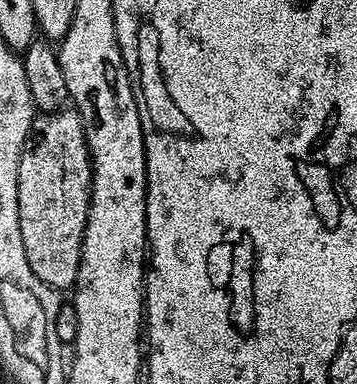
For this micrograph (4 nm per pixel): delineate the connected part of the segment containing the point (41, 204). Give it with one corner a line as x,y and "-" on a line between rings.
62,109
38,118
35,134
26,143
19,161
19,233
23,233
23,249
27,253
31,273
35,273
35,277
39,277
39,281
43,281
48,287
72,288
77,282
92,196
93,159
89,155
81,116
76,110

